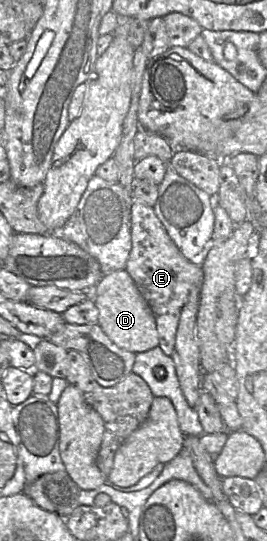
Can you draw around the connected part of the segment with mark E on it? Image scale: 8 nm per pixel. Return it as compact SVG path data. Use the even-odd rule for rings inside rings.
M133 198L130 219L132 248L125 269L152 310L159 334L159 346L166 355L171 356L175 349L181 310L191 290L202 287L203 268L183 256L152 206Z

